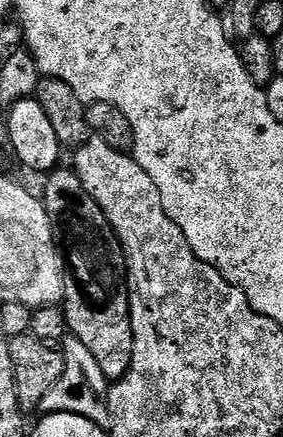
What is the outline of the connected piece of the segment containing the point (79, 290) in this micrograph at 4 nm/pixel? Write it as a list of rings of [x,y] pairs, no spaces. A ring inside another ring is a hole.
[[[56,168],[46,175],[47,187],[41,193],[41,201],[49,216],[55,244],[63,259],[63,300],[62,308],[67,317],[69,334],[81,340],[92,352],[98,367],[107,377],[108,383],[114,384],[129,372],[133,360],[133,324],[131,323],[131,293],[127,290],[127,261],[123,245],[117,232],[109,224],[101,204],[85,192],[85,184],[76,176],[74,169]]]

